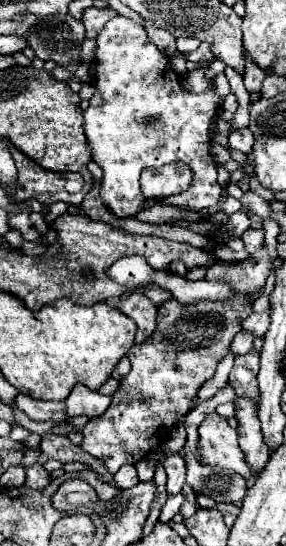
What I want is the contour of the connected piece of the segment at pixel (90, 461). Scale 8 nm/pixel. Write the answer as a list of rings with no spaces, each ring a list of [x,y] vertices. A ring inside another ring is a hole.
[[[49,432],[49,434],[43,436],[43,440],[41,440],[39,446],[43,448],[43,454],[41,454],[41,460],[39,460],[41,464],[47,462],[47,460],[51,460],[51,458],[53,458],[53,460],[59,460],[59,462],[63,462],[63,464],[65,464],[65,462],[83,462],[83,464],[87,464],[91,470],[95,470],[95,472],[101,476],[101,480],[115,484],[115,482],[109,478],[109,474],[105,474],[105,466],[101,466],[101,462],[97,462],[97,458],[93,458],[93,456],[91,456],[89,452],[85,452],[81,446],[71,444],[67,436]]]

